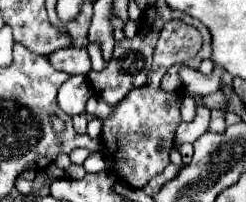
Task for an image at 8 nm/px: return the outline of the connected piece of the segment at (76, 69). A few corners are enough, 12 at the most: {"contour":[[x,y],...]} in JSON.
{"contour":[[65,47],[47,55],[57,71],[87,75],[87,49]]}

